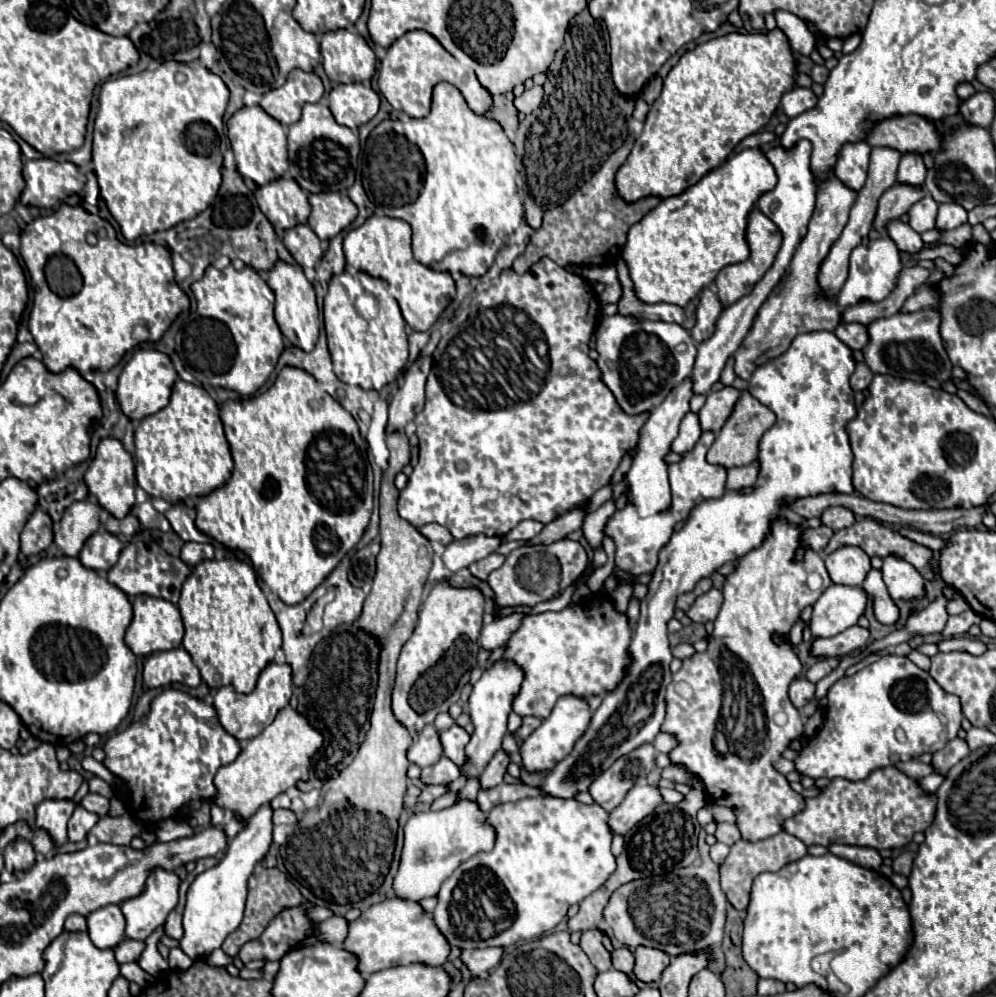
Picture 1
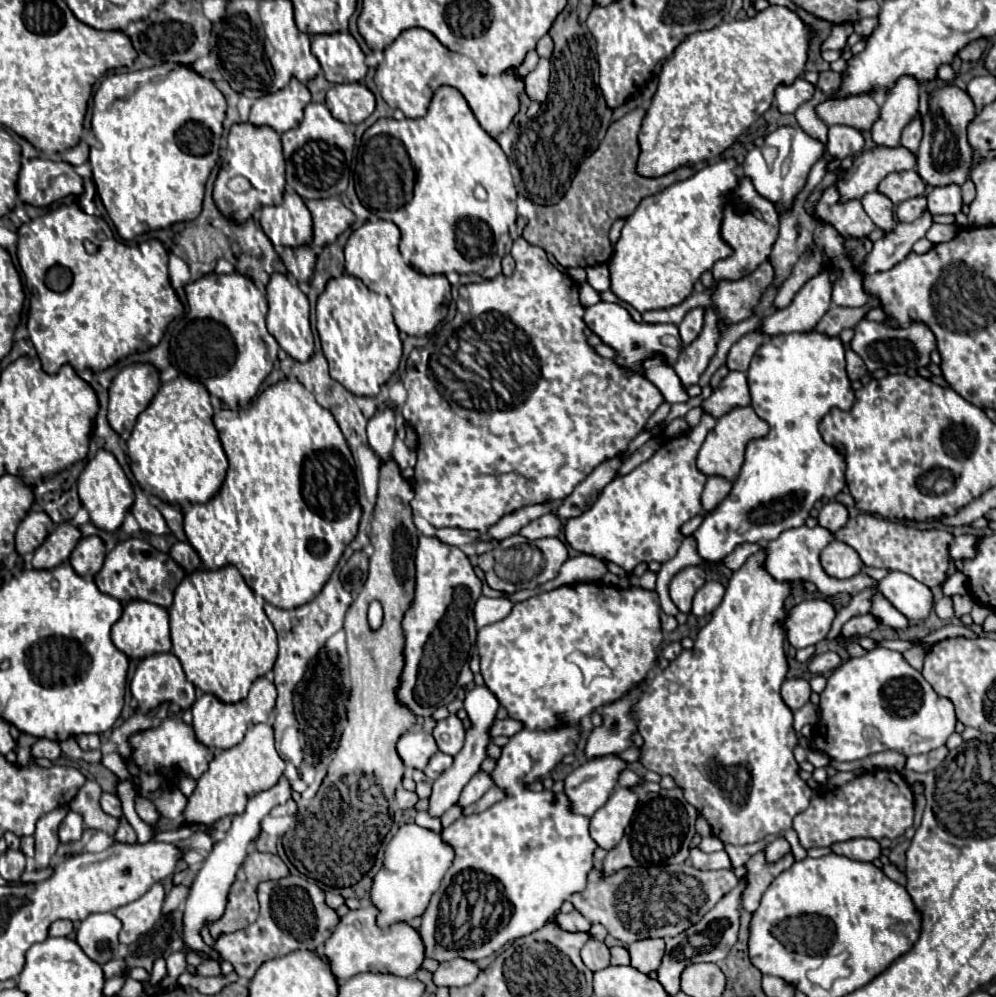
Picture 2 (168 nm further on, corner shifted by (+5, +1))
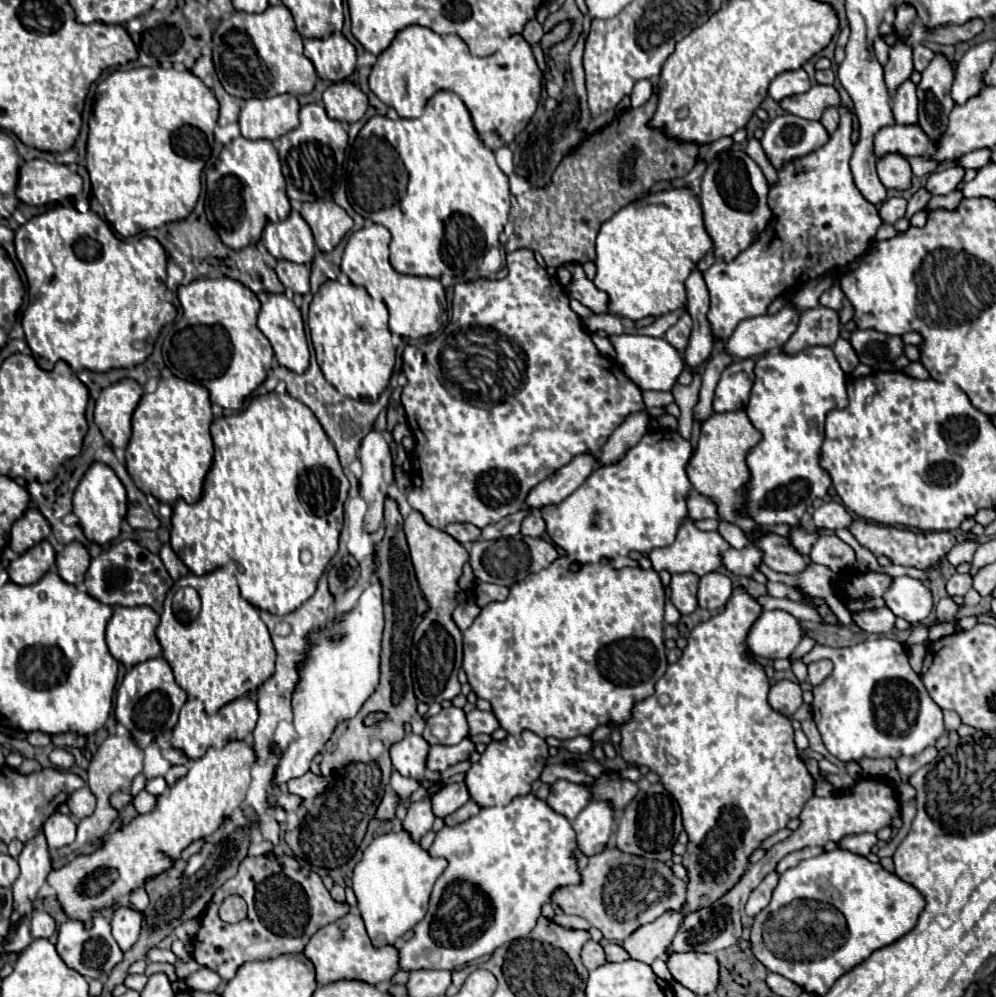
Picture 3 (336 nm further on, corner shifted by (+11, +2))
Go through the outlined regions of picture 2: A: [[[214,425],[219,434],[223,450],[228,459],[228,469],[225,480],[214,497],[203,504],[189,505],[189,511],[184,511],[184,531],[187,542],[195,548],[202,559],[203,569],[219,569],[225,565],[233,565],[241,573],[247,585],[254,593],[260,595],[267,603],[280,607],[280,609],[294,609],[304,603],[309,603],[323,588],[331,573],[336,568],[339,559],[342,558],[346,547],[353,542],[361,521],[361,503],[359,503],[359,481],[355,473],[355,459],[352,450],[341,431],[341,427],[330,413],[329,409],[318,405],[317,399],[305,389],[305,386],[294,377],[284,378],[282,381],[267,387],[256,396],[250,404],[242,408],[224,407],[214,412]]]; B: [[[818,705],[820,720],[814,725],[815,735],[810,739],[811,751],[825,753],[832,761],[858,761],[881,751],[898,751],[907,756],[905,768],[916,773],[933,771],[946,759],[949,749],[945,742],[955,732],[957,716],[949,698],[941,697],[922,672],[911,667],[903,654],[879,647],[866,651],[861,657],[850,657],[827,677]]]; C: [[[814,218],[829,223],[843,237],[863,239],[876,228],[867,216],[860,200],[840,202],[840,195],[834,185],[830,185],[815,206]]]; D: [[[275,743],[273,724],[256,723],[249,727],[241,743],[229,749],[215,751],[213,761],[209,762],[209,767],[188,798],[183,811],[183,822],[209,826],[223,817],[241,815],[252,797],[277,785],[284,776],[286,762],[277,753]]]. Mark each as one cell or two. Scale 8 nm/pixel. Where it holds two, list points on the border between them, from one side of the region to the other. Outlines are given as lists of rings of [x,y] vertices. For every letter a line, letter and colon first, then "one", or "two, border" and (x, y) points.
A: one
B: two, border (944, 745), (932, 748), (927, 752), (907, 756)
C: one
D: one

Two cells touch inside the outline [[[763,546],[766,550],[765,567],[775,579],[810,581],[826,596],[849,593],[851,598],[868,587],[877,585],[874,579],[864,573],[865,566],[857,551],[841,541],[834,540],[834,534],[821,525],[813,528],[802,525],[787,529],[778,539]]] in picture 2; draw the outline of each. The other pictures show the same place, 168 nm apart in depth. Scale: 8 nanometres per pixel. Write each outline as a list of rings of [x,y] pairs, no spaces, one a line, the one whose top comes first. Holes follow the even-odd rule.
[[[802,525],[794,529],[787,529],[787,531],[783,531],[779,535],[778,539],[763,545],[766,550],[765,567],[769,574],[778,580],[810,581],[817,586],[817,590],[820,593],[826,596],[834,596],[837,593],[849,593],[852,598],[868,587],[877,585],[877,582],[865,574],[864,571],[849,580],[830,578],[823,570],[823,566],[820,566],[820,553],[832,540],[834,540],[834,534],[825,529],[825,527],[821,527],[821,525],[813,528]]]
[[[832,540],[820,553],[820,566],[830,578],[849,580],[865,569],[857,551],[842,543]]]

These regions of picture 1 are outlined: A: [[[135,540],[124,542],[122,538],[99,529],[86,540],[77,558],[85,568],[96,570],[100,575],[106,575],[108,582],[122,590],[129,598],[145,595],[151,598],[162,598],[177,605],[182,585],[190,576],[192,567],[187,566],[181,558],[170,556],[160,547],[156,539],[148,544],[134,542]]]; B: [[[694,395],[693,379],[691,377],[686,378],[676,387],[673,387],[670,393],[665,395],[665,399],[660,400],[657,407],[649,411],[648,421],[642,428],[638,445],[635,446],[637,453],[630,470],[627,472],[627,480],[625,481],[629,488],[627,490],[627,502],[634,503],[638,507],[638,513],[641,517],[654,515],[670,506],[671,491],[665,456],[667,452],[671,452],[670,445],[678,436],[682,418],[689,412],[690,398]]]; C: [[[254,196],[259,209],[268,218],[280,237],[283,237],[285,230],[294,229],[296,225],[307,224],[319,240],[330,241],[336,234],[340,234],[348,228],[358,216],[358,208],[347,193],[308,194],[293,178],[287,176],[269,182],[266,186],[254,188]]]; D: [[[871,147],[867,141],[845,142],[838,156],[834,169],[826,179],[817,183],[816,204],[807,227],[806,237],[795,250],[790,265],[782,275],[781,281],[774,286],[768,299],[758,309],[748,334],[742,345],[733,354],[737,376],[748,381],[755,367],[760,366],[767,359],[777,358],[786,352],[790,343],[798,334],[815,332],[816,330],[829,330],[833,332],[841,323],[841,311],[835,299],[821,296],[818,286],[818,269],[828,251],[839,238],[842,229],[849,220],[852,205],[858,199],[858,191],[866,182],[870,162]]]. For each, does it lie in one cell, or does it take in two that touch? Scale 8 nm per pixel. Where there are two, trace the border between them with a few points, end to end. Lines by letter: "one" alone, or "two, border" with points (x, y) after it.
A: two, border (125, 542), (117, 559), (107, 570), (106, 574)
B: one
C: two, border (308, 194), (307, 199), (310, 212), (307, 217), (307, 223)
D: two, border (831, 172), (844, 182), (857, 191)

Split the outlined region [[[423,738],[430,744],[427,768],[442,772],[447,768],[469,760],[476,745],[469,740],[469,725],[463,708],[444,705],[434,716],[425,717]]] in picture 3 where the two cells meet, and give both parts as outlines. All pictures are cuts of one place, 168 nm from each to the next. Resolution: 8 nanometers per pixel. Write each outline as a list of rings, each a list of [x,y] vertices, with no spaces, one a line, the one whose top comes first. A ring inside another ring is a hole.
[[[447,704],[437,715],[425,717],[425,719],[426,724],[422,735],[430,745],[452,746],[459,744],[469,735],[469,725],[463,708]]]
[[[469,737],[463,738],[459,744],[446,746],[444,744],[430,745],[427,768],[433,772],[442,772],[447,768],[469,760],[472,752],[475,752],[476,745],[469,740]]]

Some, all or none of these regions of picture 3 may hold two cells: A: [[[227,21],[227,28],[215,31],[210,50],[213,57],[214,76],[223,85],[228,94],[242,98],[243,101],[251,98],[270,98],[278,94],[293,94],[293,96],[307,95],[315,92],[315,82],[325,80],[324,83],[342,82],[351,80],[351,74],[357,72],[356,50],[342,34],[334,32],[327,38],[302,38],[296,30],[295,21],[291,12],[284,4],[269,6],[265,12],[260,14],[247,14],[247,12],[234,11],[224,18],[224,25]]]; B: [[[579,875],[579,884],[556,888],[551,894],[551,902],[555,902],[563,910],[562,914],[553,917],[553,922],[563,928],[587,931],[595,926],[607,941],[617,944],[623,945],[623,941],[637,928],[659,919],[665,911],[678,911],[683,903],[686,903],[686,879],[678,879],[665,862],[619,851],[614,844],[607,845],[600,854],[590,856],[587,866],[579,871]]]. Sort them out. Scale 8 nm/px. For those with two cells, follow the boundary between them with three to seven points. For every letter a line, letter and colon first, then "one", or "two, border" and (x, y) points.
A: two, border (303, 38), (304, 55), (312, 64), (319, 80)
B: two, border (563, 913), (578, 915), (590, 926)

